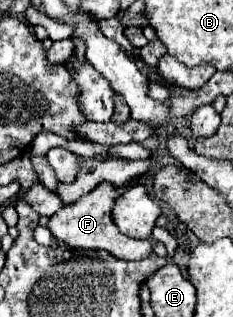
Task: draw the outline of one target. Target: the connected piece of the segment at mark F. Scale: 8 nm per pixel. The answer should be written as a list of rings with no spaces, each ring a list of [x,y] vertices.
[[[101,182],[95,190],[91,190],[89,194],[81,196],[77,202],[73,204],[67,204],[63,206],[55,216],[51,216],[49,220],[49,230],[51,234],[59,240],[59,242],[65,242],[73,248],[91,248],[91,250],[107,250],[111,252],[115,258],[119,260],[145,260],[153,254],[153,246],[155,242],[149,240],[149,242],[143,242],[143,240],[135,240],[135,238],[129,238],[125,234],[121,234],[113,222],[113,216],[111,216],[111,210],[113,210],[113,204],[117,202],[117,198],[121,196],[123,188],[119,186],[113,186],[109,182]]]

